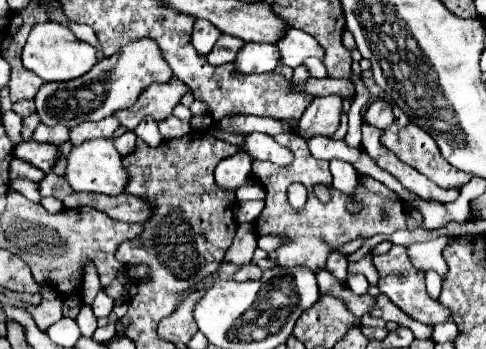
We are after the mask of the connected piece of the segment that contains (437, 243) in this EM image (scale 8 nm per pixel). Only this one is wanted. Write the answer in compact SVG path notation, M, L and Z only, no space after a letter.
M441 236L436 240L428 240L428 242L422 242L422 244L412 244L408 246L410 250L410 256L412 256L412 262L422 270L422 272L428 272L430 268L436 270L440 276L446 276L448 272L448 266L446 266L446 260L442 256L442 252L446 250L446 246L451 243L452 236Z

